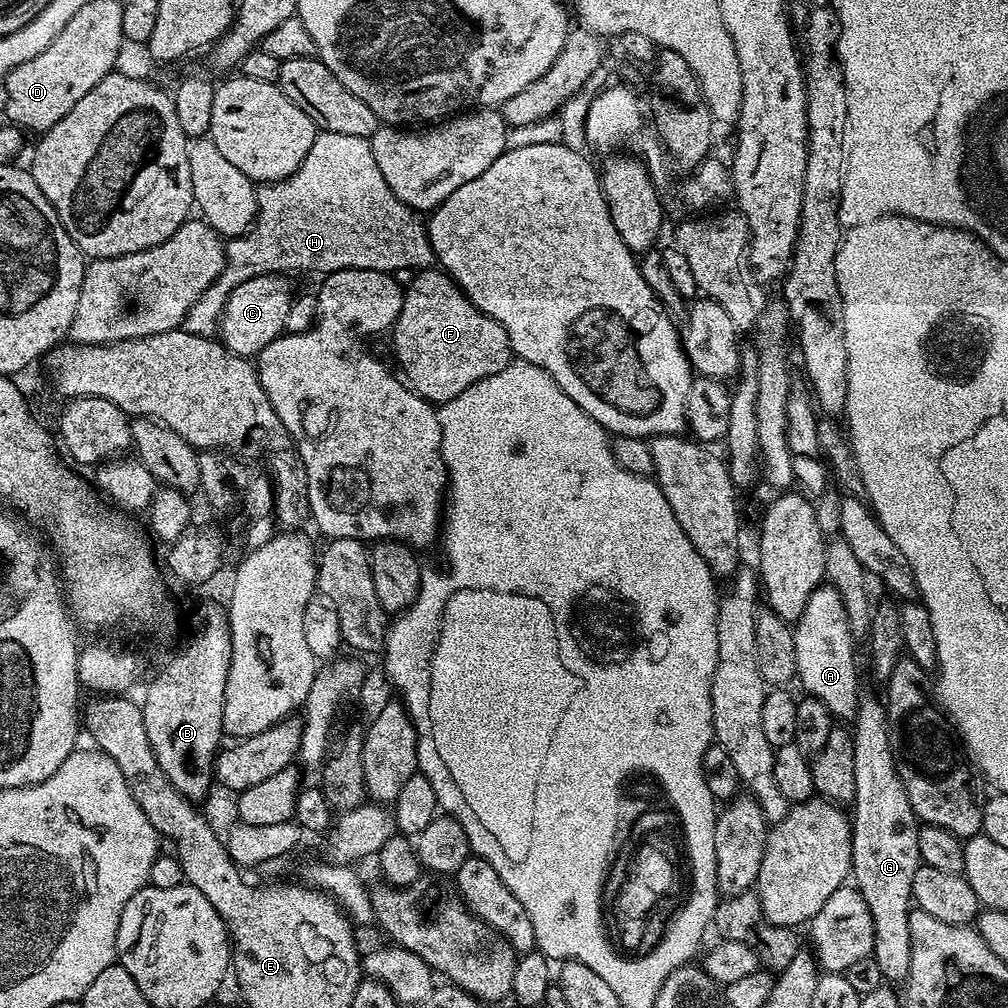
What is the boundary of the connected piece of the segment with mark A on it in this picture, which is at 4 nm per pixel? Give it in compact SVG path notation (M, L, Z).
M828 582L821 583L814 594L810 594L802 614L794 622L792 634L795 675L805 688L803 691L818 698L818 702L822 702L837 721L851 721L856 715L862 689L856 678L857 641L851 632L846 607L843 606L842 595L838 590Z

